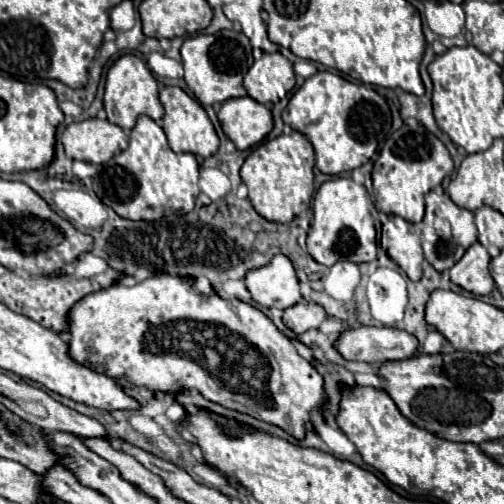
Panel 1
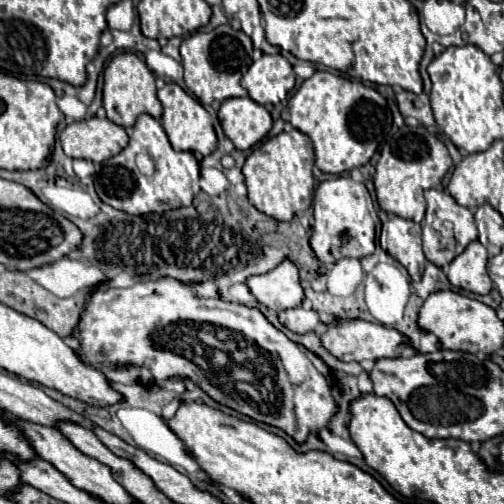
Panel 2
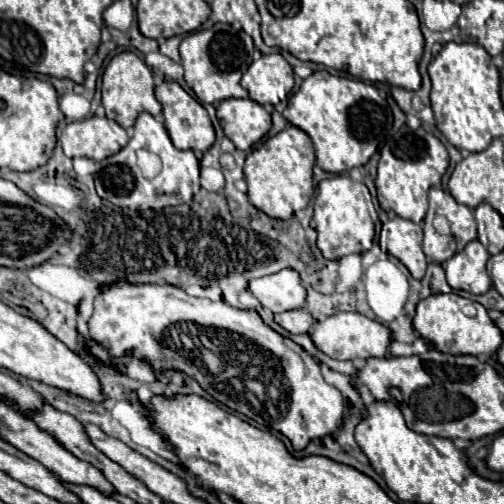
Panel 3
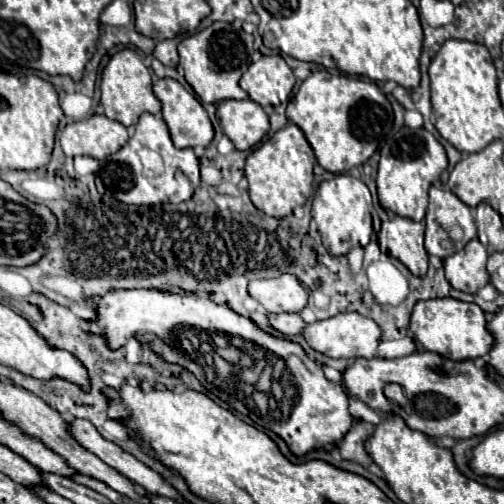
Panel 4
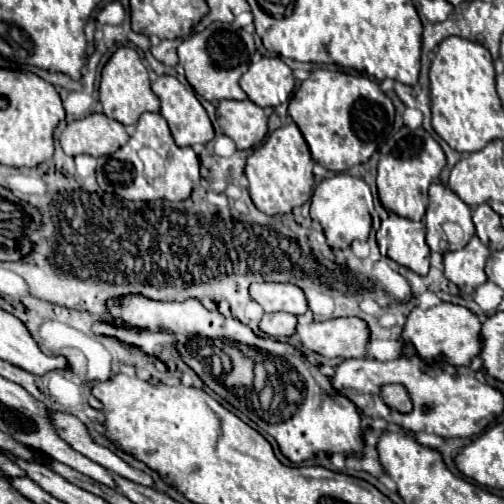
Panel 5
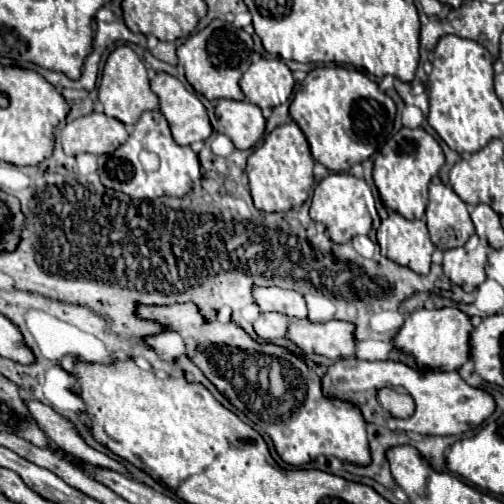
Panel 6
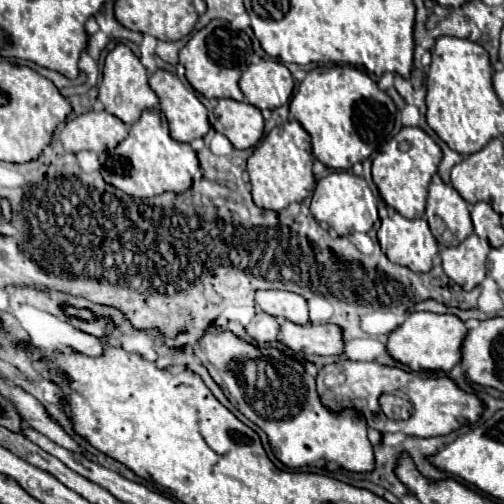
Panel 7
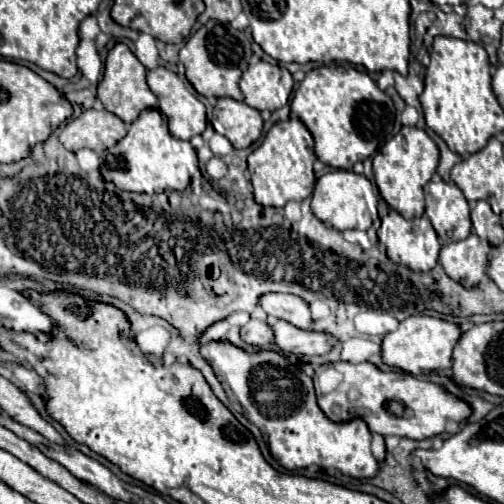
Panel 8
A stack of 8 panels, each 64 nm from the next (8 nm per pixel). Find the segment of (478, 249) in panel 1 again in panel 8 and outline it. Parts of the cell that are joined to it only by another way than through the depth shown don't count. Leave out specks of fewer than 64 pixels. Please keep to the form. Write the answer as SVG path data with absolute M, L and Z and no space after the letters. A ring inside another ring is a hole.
M470 234L466 240L450 242L440 250L440 264L444 272L460 282L464 288L476 286L486 276L488 256L476 234Z

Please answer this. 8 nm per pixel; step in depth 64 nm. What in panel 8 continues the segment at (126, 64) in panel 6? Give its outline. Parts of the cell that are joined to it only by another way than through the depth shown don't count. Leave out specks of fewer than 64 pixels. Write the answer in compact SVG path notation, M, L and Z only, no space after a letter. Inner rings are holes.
M118 42L106 58L104 66L104 76L98 84L98 100L104 104L104 108L118 118L122 118L126 124L132 124L142 110L146 108L156 108L158 100L152 94L152 90L146 84L146 68L140 64L140 60L130 52L130 48L122 42Z

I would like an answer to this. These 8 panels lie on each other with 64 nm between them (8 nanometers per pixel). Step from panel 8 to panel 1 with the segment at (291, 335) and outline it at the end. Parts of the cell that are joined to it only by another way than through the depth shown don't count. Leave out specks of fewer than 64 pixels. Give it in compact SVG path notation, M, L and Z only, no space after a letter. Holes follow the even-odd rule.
M360 326L344 332L336 342L336 348L346 360L384 364L416 356L420 352L420 342L406 330L388 326Z

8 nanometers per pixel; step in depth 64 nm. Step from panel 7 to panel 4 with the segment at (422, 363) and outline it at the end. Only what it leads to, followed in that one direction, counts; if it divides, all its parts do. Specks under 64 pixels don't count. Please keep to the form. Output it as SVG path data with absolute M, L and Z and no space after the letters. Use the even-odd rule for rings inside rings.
M450 296L418 302L410 318L410 332L414 334L414 340L420 350L440 352L440 356L448 356L452 360L478 358L488 354L494 346L494 336L486 326L484 310L478 304L462 302Z

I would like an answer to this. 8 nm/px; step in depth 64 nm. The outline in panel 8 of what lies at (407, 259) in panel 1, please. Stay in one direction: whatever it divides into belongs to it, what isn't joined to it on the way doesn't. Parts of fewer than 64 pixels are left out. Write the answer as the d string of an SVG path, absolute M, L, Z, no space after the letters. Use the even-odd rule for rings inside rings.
M390 210L388 216L381 219L381 226L377 231L379 243L386 246L386 254L394 264L408 266L414 272L428 272L438 264L440 242L438 236L426 216L406 220L396 210Z

